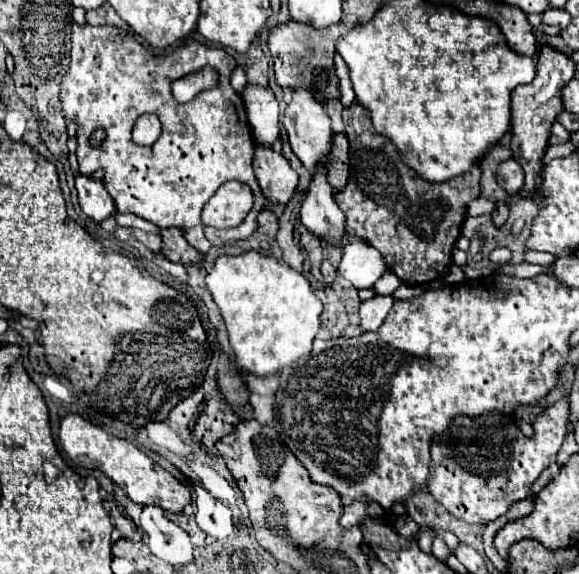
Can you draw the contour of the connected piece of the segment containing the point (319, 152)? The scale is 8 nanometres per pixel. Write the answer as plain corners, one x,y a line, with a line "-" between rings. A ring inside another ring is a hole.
295,87
291,101
285,109
285,117
283,117
283,127
287,129
287,137
291,141
293,153
301,159
301,163
313,173
315,167
319,163
327,161
327,155
331,151
331,139
333,139
333,131
331,131
331,119
323,107
323,103
317,103
317,99
313,99
313,95
309,95
309,91
305,91
305,87

